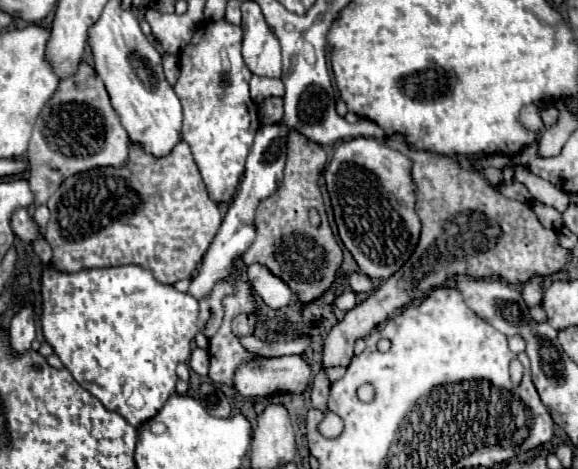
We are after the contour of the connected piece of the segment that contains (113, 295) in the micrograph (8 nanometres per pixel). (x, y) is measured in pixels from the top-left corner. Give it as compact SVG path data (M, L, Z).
M139 266L93 268L73 274L47 268L41 280L41 296L43 336L53 346L75 382L91 392L107 410L115 410L135 428L139 422L155 416L163 402L175 392L177 364L189 360L191 340L197 334L195 320L199 302L189 294L177 292L173 286L155 282L151 272Z

